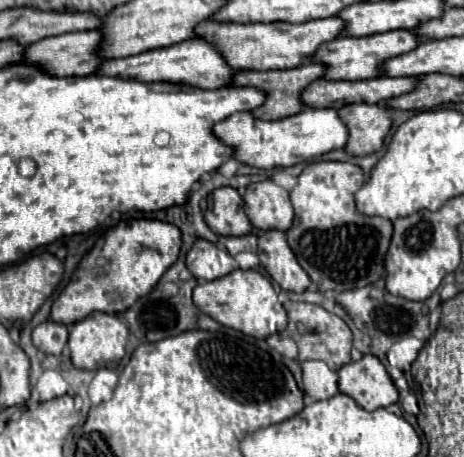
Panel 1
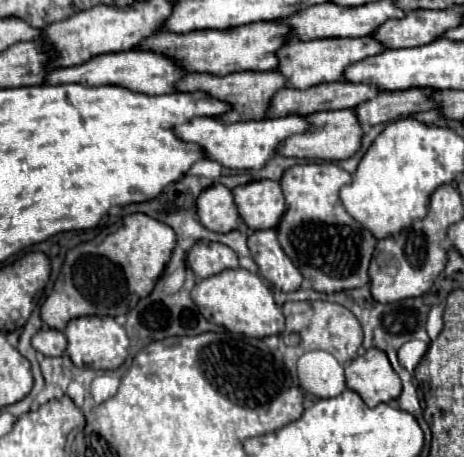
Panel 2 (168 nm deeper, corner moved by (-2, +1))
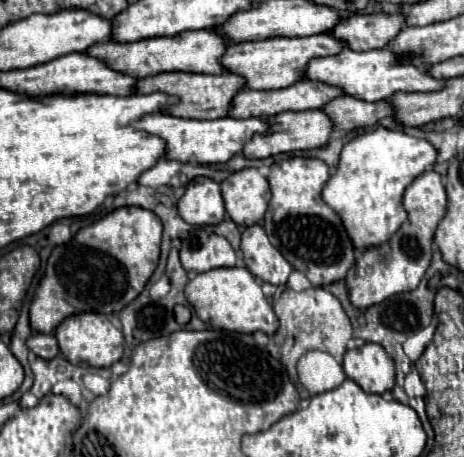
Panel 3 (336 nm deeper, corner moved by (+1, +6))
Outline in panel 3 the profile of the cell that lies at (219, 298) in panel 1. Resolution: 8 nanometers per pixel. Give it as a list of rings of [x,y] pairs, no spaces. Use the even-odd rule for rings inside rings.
[[[219,267],[193,277],[185,287],[187,301],[195,307],[201,321],[211,323],[213,327],[221,327],[237,333],[255,333],[263,331],[273,335],[279,327],[279,321],[273,313],[271,303],[265,299],[261,285],[245,267]]]

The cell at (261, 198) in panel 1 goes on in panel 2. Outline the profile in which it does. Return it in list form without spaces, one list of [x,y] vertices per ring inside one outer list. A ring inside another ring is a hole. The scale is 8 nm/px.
[[[254,180],[232,190],[242,222],[250,230],[276,228],[286,212],[284,194],[274,180]]]

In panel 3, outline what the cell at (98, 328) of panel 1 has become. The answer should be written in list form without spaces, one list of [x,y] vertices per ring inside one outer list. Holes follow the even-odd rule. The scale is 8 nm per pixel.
[[[77,313],[67,317],[55,331],[61,353],[75,365],[85,363],[89,367],[111,367],[123,357],[123,333],[115,327],[107,315],[99,313]]]

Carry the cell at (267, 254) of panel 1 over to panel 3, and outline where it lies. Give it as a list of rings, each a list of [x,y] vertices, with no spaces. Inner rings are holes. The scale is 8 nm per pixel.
[[[251,225],[241,235],[241,251],[247,269],[261,281],[273,285],[285,285],[293,267],[289,261],[269,243],[261,225]]]

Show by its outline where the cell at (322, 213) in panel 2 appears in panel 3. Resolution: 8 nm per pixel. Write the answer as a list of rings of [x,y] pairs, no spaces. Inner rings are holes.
[[[289,157],[273,163],[269,175],[271,201],[263,219],[271,245],[275,245],[283,257],[317,287],[345,279],[355,263],[355,245],[349,239],[343,221],[321,197],[329,177],[329,167],[315,157]]]

